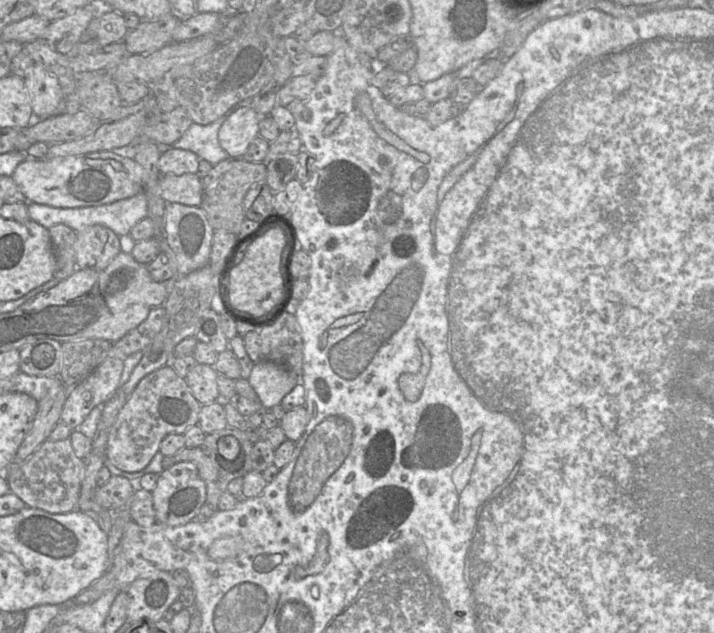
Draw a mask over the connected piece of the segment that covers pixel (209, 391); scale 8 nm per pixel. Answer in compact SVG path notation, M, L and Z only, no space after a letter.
M197 363L185 377L190 391L201 405L214 402L219 396L217 376L213 366Z

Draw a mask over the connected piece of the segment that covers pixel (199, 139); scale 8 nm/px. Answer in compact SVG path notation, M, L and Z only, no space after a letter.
M245 99L233 105L227 112L216 121L208 125L200 125L192 122L180 139L172 144L156 144L160 153L170 149L184 149L194 152L199 159L208 161L215 165L229 158L228 154L221 148L218 141L218 131L224 121L237 109L251 105L251 99Z

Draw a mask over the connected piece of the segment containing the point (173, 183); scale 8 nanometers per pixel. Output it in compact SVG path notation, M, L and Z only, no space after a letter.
M196 174L160 175L158 179L160 197L166 203L200 206L204 188Z

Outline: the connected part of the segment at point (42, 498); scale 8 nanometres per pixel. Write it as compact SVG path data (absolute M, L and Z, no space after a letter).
M70 439L45 440L34 453L22 463L10 463L2 473L10 491L28 507L51 514L78 510L78 501L83 477L83 460L75 455Z

